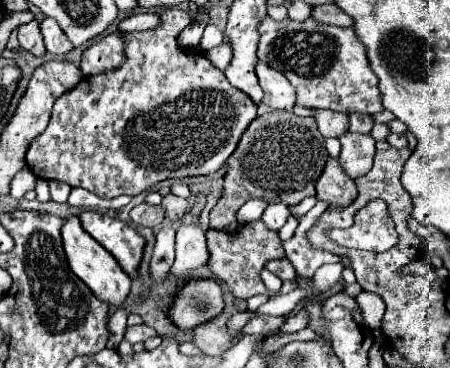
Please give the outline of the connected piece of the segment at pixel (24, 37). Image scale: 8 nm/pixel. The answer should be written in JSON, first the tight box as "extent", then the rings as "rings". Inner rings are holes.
{"extent":[17,21,45,55],"rings":[[[31,21],[31,23],[25,23],[25,25],[19,25],[17,27],[19,31],[19,43],[25,51],[33,53],[33,55],[43,55],[45,53],[45,45],[43,45],[43,39],[41,39],[41,31],[39,31],[39,21]]]}

